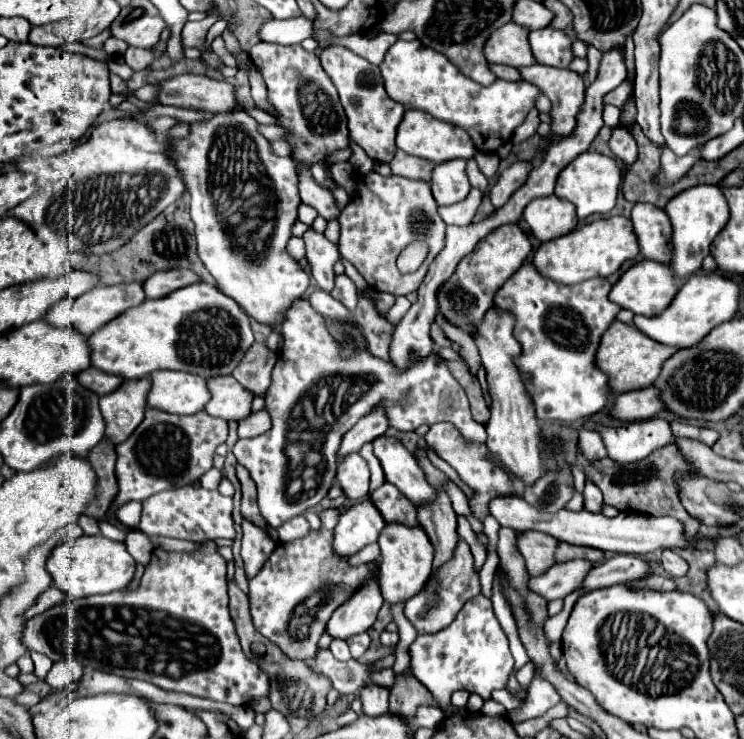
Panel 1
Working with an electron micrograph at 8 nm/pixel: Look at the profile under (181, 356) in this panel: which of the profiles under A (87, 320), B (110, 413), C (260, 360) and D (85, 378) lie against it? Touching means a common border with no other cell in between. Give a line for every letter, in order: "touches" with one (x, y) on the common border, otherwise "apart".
A: touches (117, 315)
B: touches (135, 378)
C: touches (242, 357)
D: touches (107, 372)

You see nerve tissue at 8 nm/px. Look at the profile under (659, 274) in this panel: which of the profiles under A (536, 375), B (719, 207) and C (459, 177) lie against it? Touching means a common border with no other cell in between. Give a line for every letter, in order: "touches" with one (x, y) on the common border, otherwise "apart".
A: touches (611, 300)
B: touches (674, 273)
C: apart

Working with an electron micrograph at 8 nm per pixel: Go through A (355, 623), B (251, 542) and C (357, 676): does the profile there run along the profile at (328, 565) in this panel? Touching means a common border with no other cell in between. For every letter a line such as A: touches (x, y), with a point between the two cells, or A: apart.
A: touches (346, 599)
B: touches (263, 564)
C: touches (313, 657)

